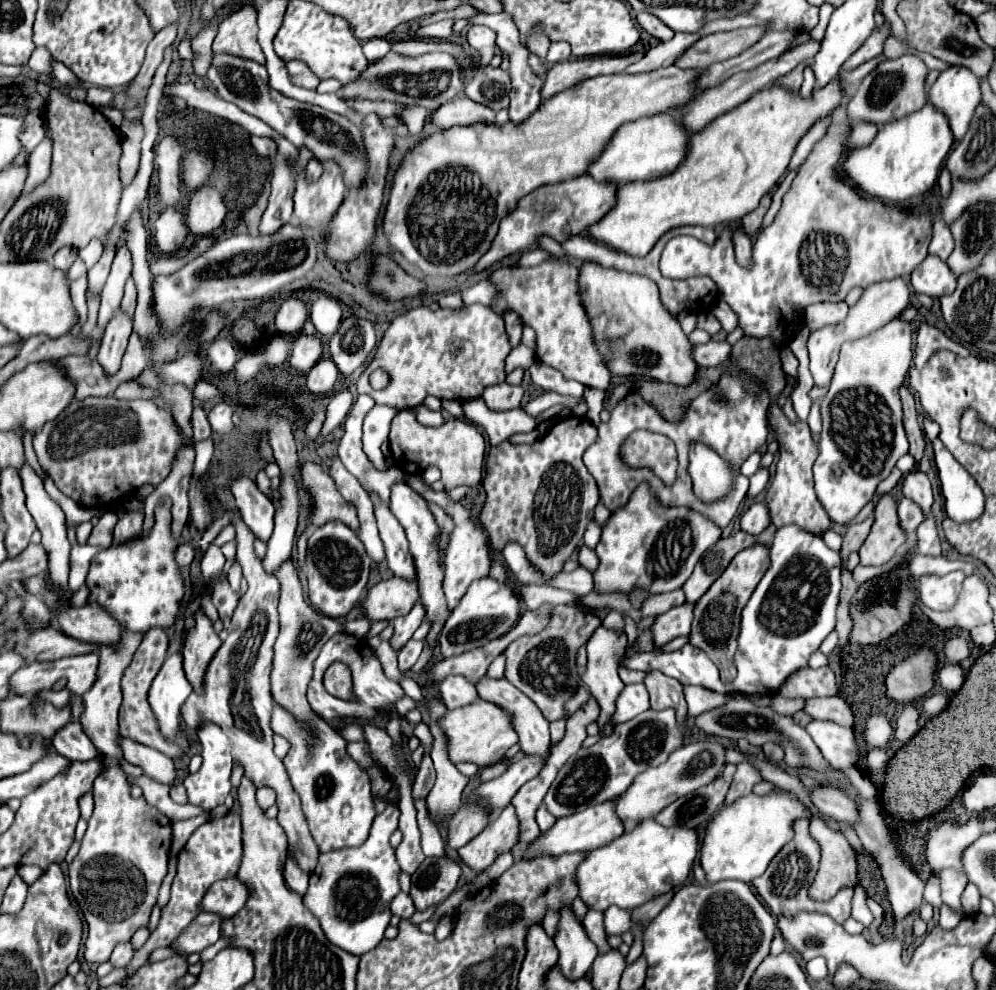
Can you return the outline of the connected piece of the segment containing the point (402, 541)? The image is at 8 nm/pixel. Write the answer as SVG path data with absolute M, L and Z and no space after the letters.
M371 496L371 500L375 504L377 526L379 526L381 540L385 544L387 564L389 564L391 572L399 578L409 580L409 582L417 580L415 562L413 562L411 552L409 552L409 544L407 544L407 536L403 532L403 526L399 524L399 520L395 520L395 516L387 508L387 504L383 504L377 496Z

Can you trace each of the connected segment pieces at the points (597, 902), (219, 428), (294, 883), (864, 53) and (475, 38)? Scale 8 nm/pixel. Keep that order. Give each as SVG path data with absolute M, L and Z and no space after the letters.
M643 820L633 830L625 830L619 838L603 848L587 852L575 870L579 898L587 908L605 912L609 906L633 910L669 890L681 886L699 852L697 832L689 828L663 828L655 820Z
M221 400L209 410L209 424L219 434L231 434L233 432L231 416L233 416L233 406Z
M287 858L287 864L285 864L285 882L287 882L287 886L293 892L303 896L305 890L307 890L307 880L309 880L309 876L299 872L299 868L295 868L295 860Z
M885 24L883 28L877 28L877 30L865 40L865 44L843 64L843 70L853 70L853 68L861 66L863 62L879 56L879 54L883 52L883 42L885 42L885 38L887 38L887 32L889 32L889 24Z
M471 26L467 30L467 42L481 54L480 66L485 68L493 58L493 54L497 52L497 44L495 44L495 32L487 26Z

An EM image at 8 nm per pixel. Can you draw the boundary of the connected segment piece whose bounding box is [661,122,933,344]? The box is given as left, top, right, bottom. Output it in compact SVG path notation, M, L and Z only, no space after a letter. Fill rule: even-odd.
M833 122L829 126L825 138L815 144L807 162L801 166L797 178L793 180L791 190L783 196L783 204L775 216L775 222L769 228L765 228L761 232L761 236L757 238L755 250L753 250L753 262L755 262L753 268L741 268L737 264L733 244L731 244L733 232L731 232L731 228L725 228L721 232L721 236L717 238L715 246L707 246L691 236L674 237L661 254L663 276L672 279L711 276L719 286L719 296L737 312L739 326L745 330L745 334L771 336L775 340L775 344L787 342L789 336L795 332L795 328L799 328L799 322L801 322L799 310L805 310L807 304L839 302L847 296L847 292L853 286L867 288L873 282L909 276L919 266L919 262L927 256L927 246L929 246L929 240L933 234L931 208L929 208L929 204L925 204L915 214L907 214L895 206L883 206L877 200L863 200L863 196L859 196L859 192L855 192L855 188L851 188L843 180L839 180L839 176L835 176L835 164L839 164L839 160L847 154L847 148L845 148L847 134L849 134L847 122ZM813 232L825 232L825 236L807 238ZM835 236L839 236L843 240L847 254L845 254L843 244L839 244Z

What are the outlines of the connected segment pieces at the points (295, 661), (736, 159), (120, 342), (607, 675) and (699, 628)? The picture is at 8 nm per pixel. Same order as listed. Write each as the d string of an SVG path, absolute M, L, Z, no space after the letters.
M291 560L283 562L283 566L275 572L275 578L281 584L281 596L279 596L279 636L273 646L273 668L271 668L271 696L273 702L281 708L287 708L287 712L293 714L297 722L307 724L313 720L315 712L311 710L305 690L313 676L313 662L319 656L323 644L337 632L343 632L343 624L335 618L327 618L319 614L313 606L309 606L303 598L301 582L297 578L297 570Z
M835 78L827 88L813 90L813 96L809 100L803 100L799 94L791 96L791 92L783 92L783 88L765 88L751 96L751 100L743 102L739 108L715 118L711 124L707 124L701 132L695 132L689 136L687 144L687 156L677 166L675 172L661 176L659 180L649 182L627 182L619 184L615 192L615 206L593 226L587 228L587 236L621 250L629 256L647 256L655 242L677 226L711 226L721 228L727 224L733 224L741 220L747 212L755 210L761 196L775 190L779 180L783 178L789 160L795 152L797 142L805 136L805 132L823 116L833 112L835 108L843 106L843 92L839 88L839 78Z
M121 310L109 320L97 352L97 360L107 374L117 374L117 370L121 368L121 360L123 360L131 330L133 330L133 322Z
M599 626L599 628L593 632L591 640L587 642L587 670L585 670L585 674L583 674L581 678L583 678L583 682L589 686L591 696L597 700L597 704L599 704L599 708L601 708L599 718L597 718L599 734L603 732L603 726L611 722L611 716L615 714L615 700L617 700L619 692L621 692L623 686L625 686L625 684L621 682L619 674L617 674L617 670L619 670L619 656L625 652L625 648L627 648L627 638L625 638L623 634L619 634L619 632L607 630L607 628L603 628L603 626Z
M755 544L751 548L741 550L731 564L725 568L725 572L711 584L711 588L695 602L693 612L693 626L689 634L689 642L697 648L701 648L719 670L735 670L733 656L737 652L737 638L739 638L739 624L741 624L741 610L747 604L751 592L757 588L759 580L763 578L763 572L767 570L769 556L767 546Z

